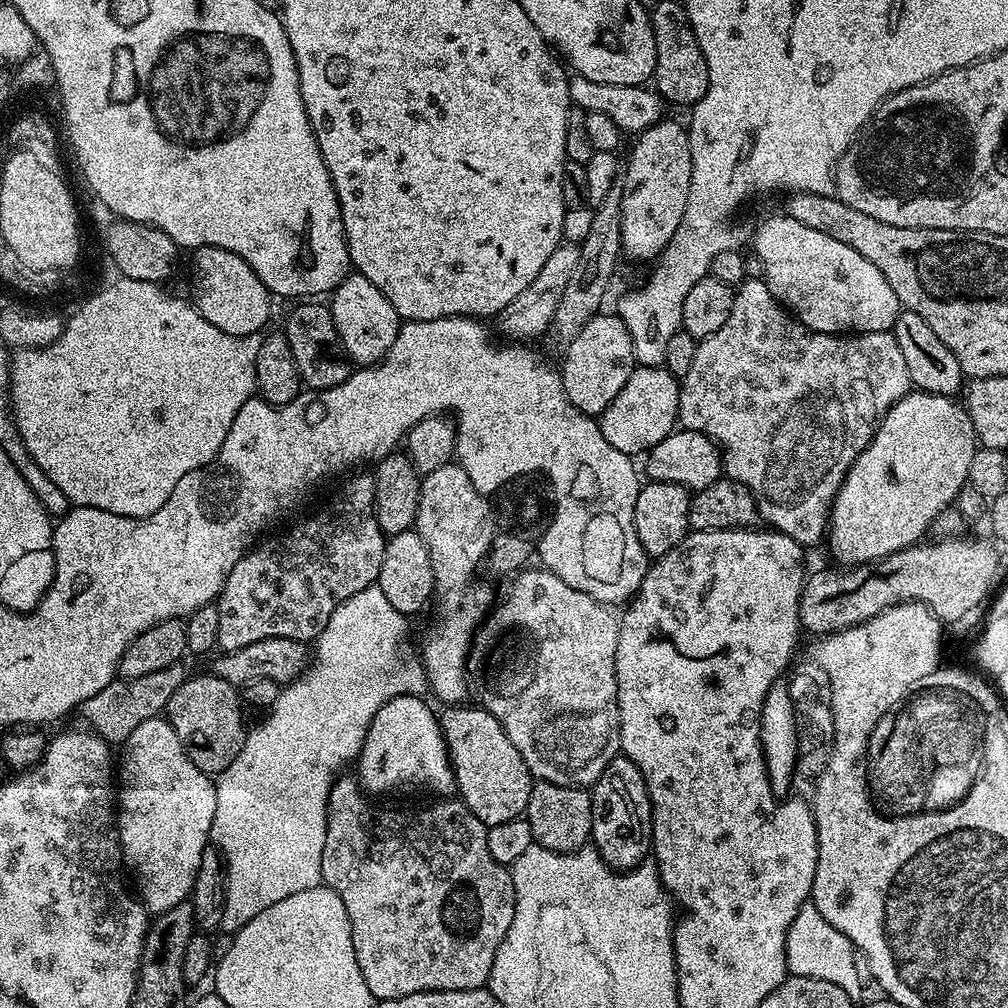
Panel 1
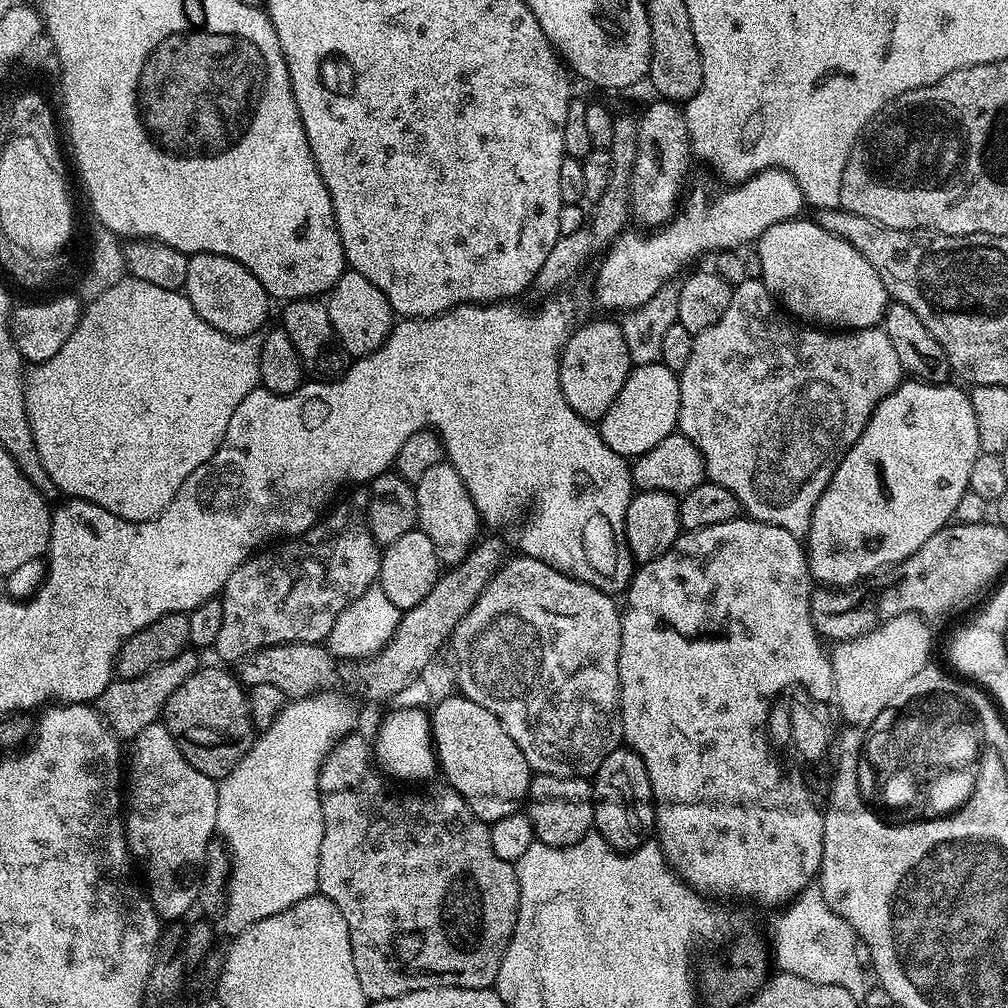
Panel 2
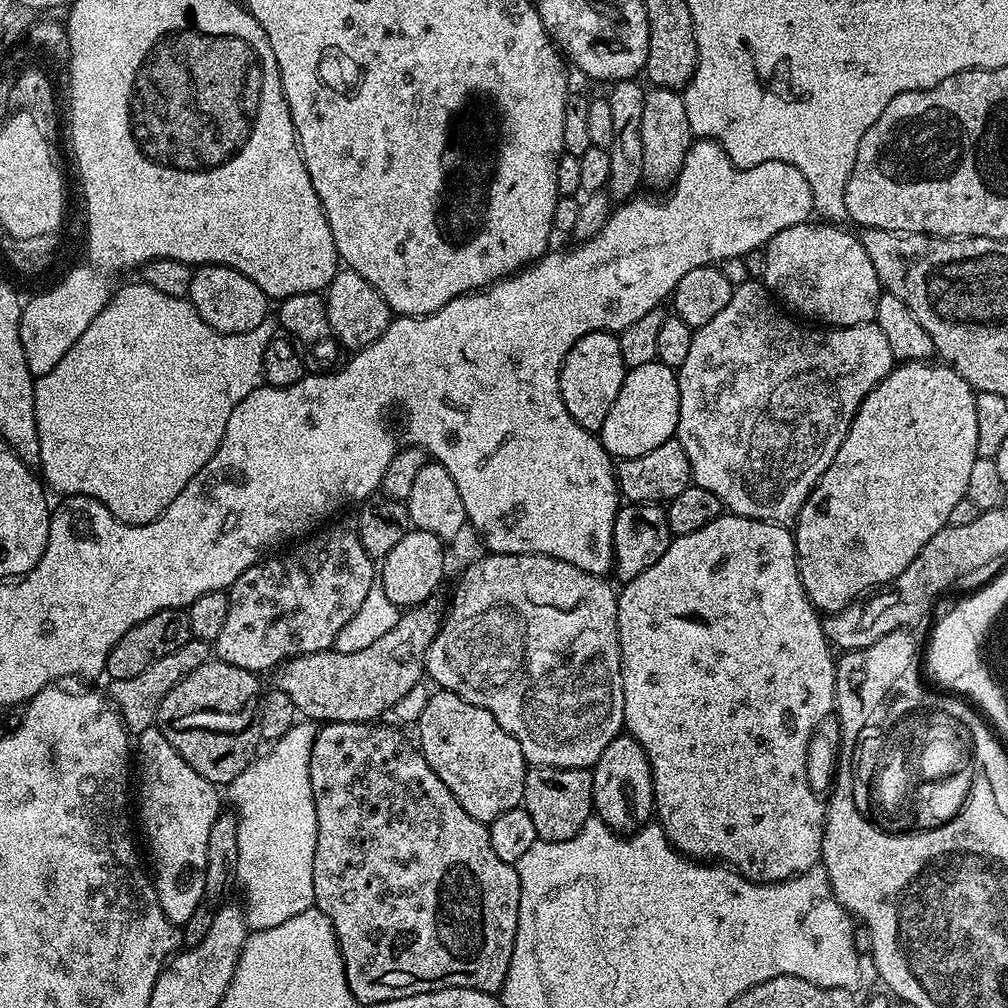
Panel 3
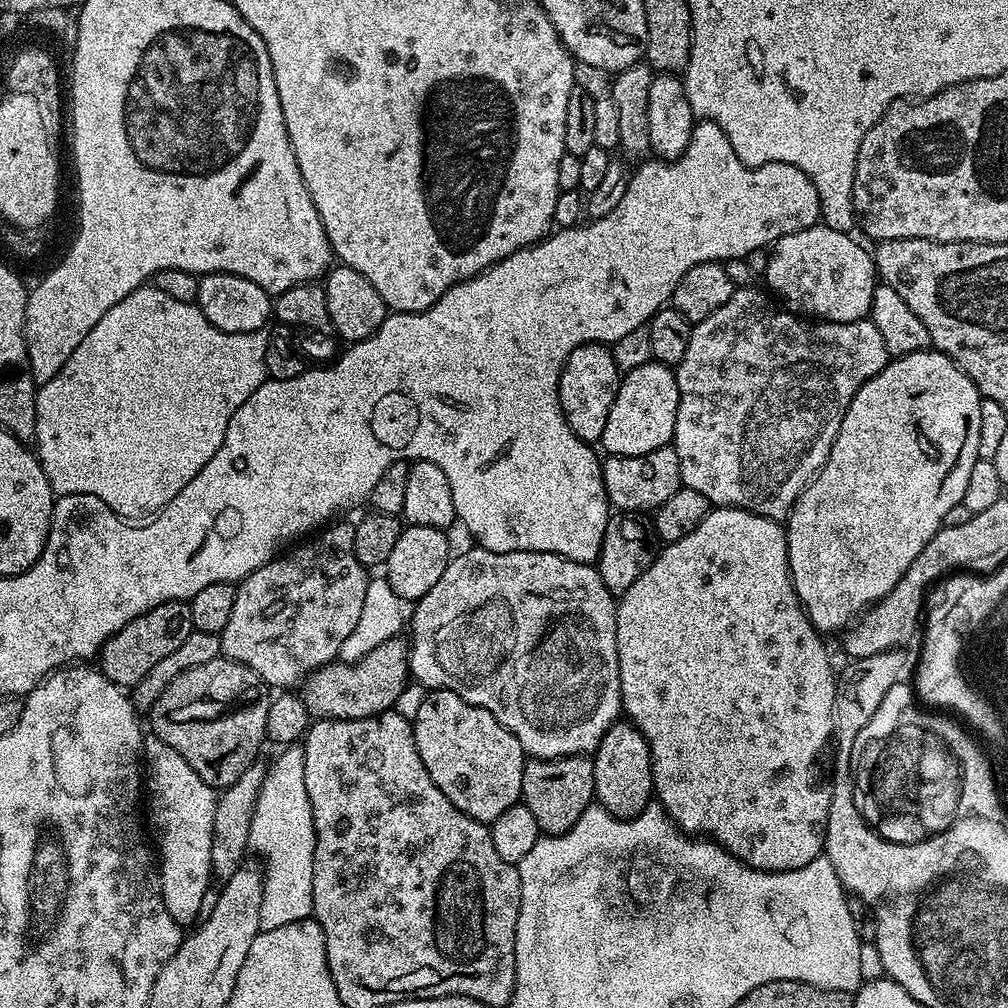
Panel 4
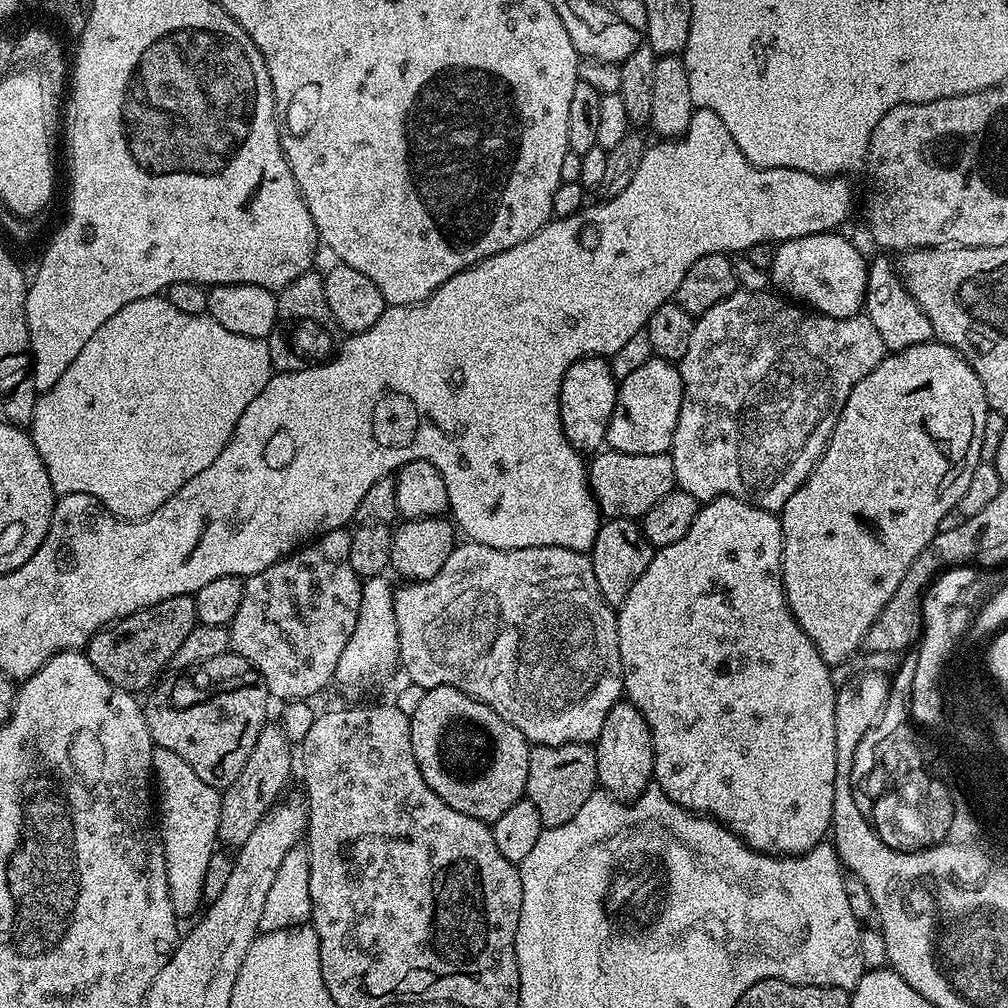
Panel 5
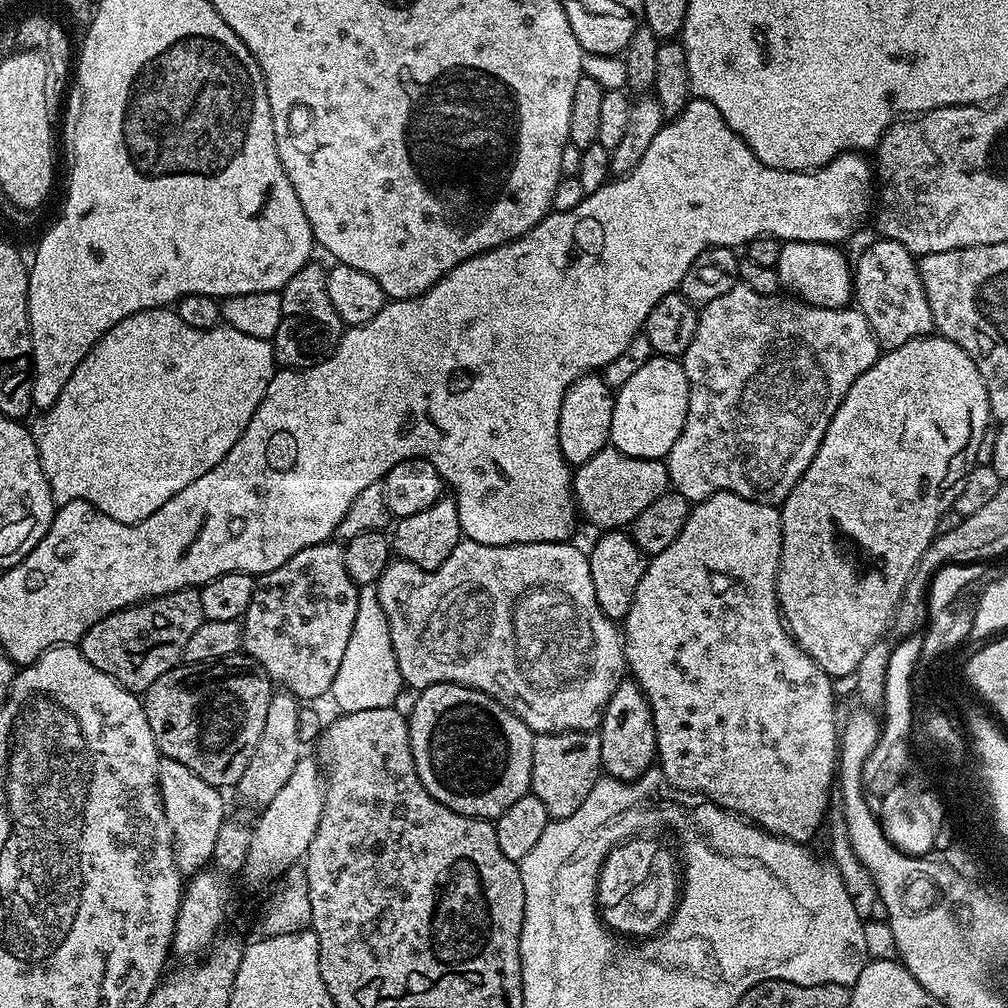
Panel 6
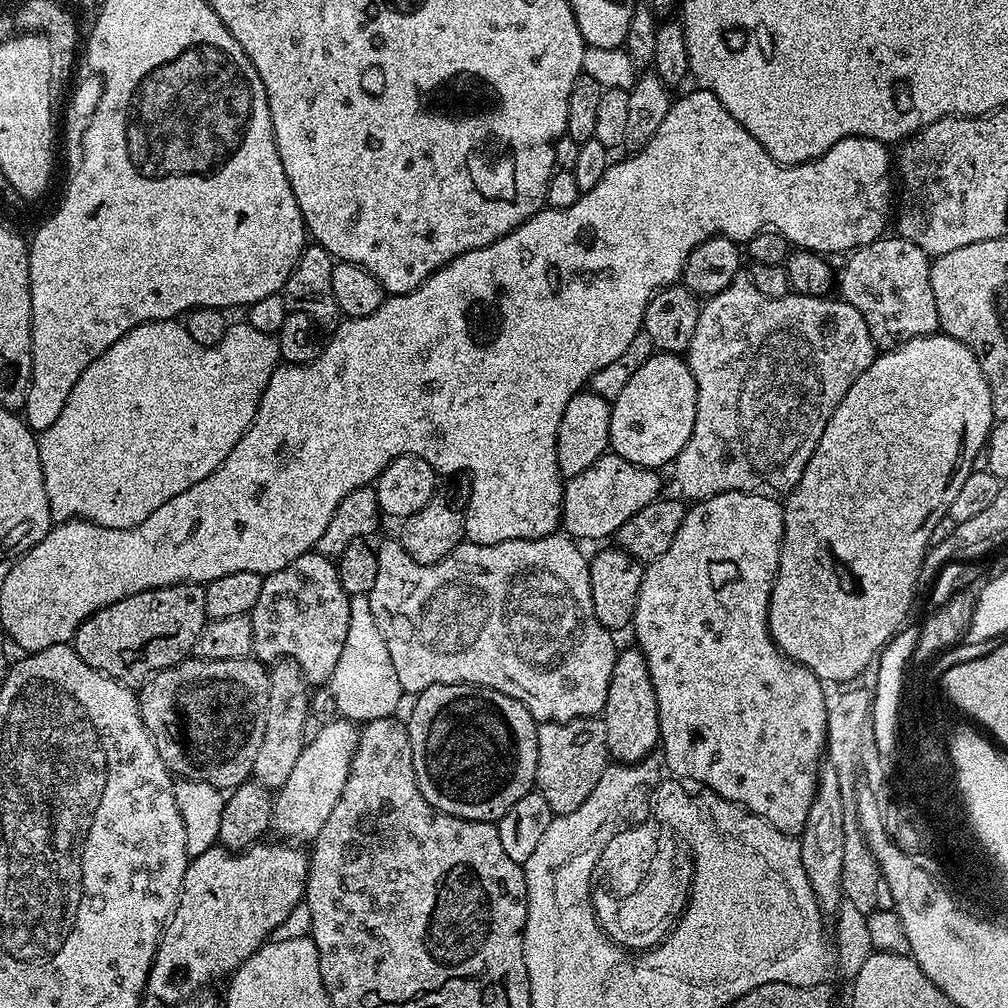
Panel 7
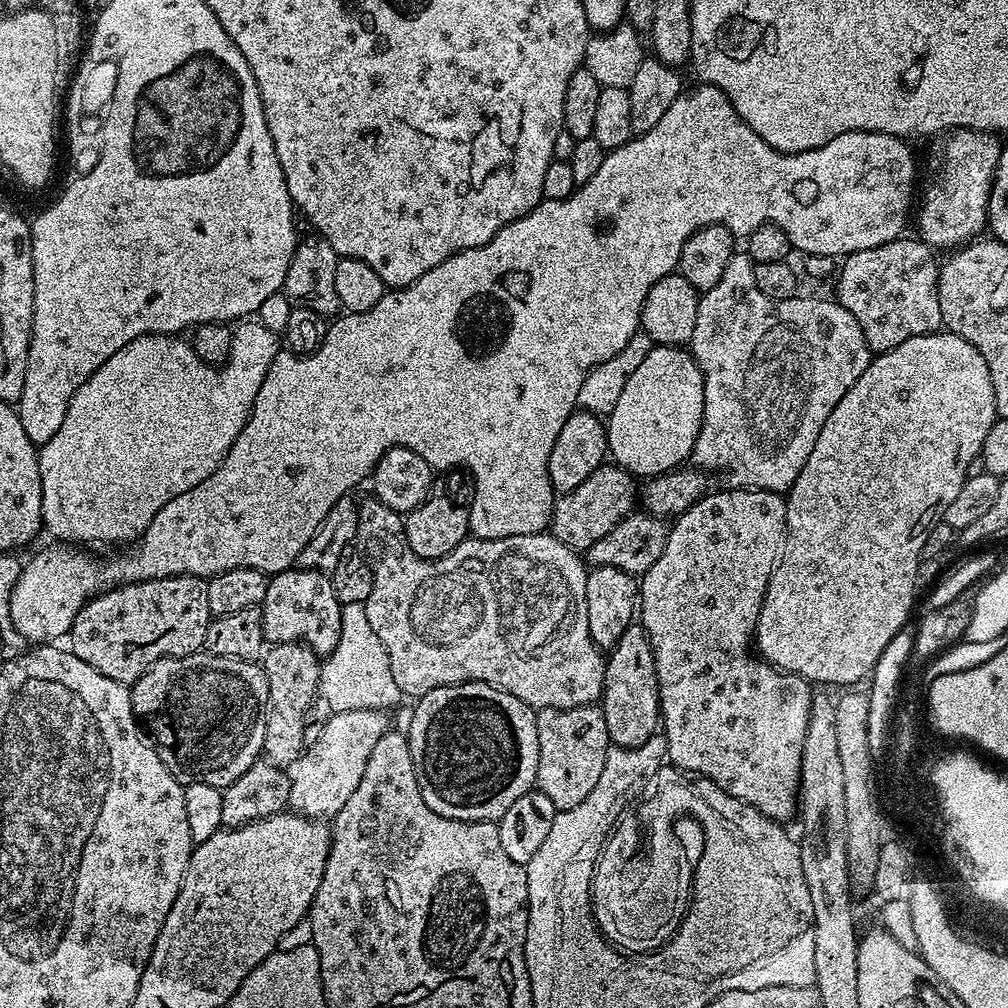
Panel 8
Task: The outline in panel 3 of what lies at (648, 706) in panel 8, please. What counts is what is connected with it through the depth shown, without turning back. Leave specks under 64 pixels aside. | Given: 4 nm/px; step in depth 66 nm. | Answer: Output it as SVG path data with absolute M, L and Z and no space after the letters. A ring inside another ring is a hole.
M622 734L606 746L592 774L592 806L595 815L617 834L639 832L654 816L652 764L646 750L633 736Z

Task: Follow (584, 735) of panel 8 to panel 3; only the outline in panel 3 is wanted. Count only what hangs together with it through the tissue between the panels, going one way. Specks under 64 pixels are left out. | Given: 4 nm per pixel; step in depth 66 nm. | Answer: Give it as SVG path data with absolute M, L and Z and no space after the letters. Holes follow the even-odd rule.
M529 767L524 779L522 806L534 821L534 830L539 839L566 842L566 838L574 838L585 822L594 816L591 771L586 768Z

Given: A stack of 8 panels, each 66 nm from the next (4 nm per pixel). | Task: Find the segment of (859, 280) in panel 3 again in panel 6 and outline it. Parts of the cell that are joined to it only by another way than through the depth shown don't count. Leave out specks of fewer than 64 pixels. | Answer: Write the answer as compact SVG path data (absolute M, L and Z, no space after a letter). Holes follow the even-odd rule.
M790 240L780 245L776 273L780 279L781 289L805 304L819 308L843 308L853 299L852 273L850 260L840 253L835 244L822 242L798 242Z

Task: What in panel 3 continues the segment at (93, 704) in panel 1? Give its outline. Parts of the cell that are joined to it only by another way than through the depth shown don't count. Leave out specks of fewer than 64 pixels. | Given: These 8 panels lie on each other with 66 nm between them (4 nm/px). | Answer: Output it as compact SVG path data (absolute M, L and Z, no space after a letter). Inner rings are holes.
M193 638L182 646L178 646L178 650L166 654L166 658L158 658L158 662L146 666L146 670L142 670L142 674L138 674L134 678L112 680L106 692L129 733L138 734L142 730L153 727L156 724L158 710L162 706L162 698L166 698L166 694L170 694L170 690L174 690L174 686L178 686L178 682L182 682L182 678L186 678L194 670L198 670L198 666L208 663L209 659L209 641Z

